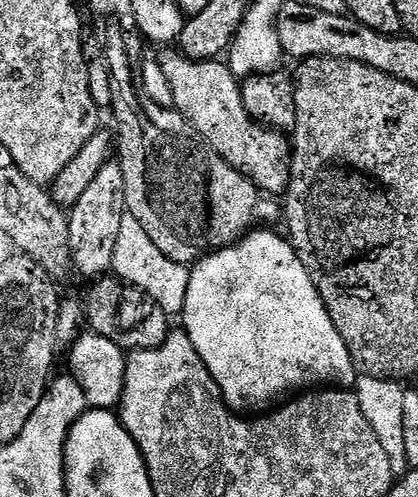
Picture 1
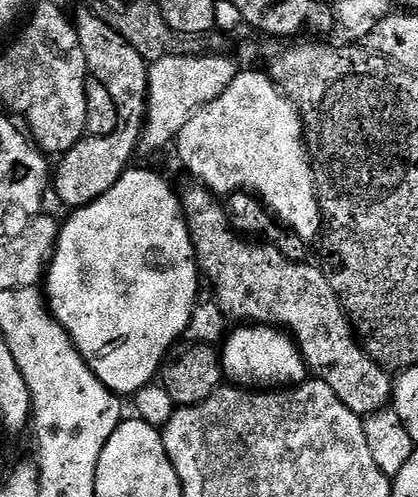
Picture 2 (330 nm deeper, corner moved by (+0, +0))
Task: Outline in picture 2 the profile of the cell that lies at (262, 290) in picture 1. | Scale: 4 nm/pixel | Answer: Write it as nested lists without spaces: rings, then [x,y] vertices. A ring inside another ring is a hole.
[[[262,324],[233,327],[223,341],[220,362],[224,365],[225,377],[233,385],[245,390],[283,390],[304,383],[310,376],[304,359],[300,356],[300,349],[296,347],[296,341],[281,329]]]

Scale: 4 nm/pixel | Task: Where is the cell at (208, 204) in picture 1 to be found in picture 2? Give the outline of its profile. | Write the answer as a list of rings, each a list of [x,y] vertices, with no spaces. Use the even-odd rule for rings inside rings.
[[[195,186],[183,193],[182,209],[192,245],[196,251],[196,266],[203,279],[212,287],[211,295],[216,305],[224,311],[225,317],[232,322],[247,322],[249,325],[262,324],[283,330],[296,341],[304,365],[315,379],[326,382],[330,390],[354,414],[361,418],[372,416],[375,412],[389,407],[392,398],[393,377],[388,369],[374,362],[360,345],[352,331],[352,323],[344,313],[344,307],[338,302],[330,282],[326,282],[323,271],[312,262],[287,260],[272,244],[253,242],[228,226],[228,214],[225,205],[216,193],[209,192],[203,186]]]

